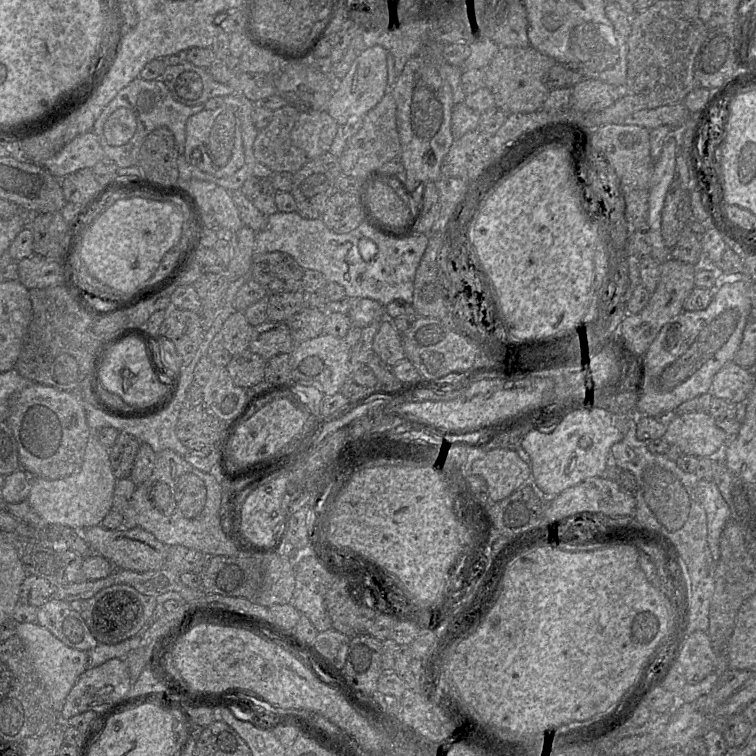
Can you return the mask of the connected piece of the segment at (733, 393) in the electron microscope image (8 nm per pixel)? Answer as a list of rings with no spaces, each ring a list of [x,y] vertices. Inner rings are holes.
[[[731,361],[715,374],[710,392],[713,397],[724,398],[743,405],[754,385],[754,369],[744,369]]]

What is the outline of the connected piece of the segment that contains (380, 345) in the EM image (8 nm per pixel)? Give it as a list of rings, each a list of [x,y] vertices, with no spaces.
[[[383,319],[373,341],[373,352],[377,354],[388,367],[393,367],[405,359],[402,347],[402,336],[394,327],[392,320]]]

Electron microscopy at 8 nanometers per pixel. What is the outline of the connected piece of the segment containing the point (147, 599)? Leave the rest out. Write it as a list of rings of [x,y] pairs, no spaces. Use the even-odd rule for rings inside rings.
[[[122,584],[102,589],[87,600],[75,600],[69,605],[81,615],[98,643],[107,644],[139,636],[148,626],[157,603],[156,597],[143,595],[133,587]]]

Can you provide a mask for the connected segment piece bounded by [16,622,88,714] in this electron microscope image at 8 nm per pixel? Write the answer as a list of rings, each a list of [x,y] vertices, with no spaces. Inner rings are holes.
[[[36,622],[17,623],[16,635],[24,644],[35,671],[44,683],[54,710],[60,714],[76,680],[88,668],[88,651],[66,646],[47,628]]]

